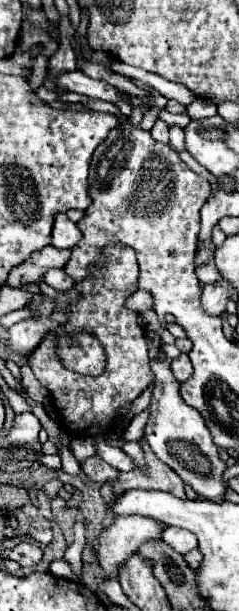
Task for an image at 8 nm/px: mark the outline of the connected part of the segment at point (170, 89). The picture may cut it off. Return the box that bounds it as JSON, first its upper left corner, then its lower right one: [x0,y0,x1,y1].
[111,60,197,106]

